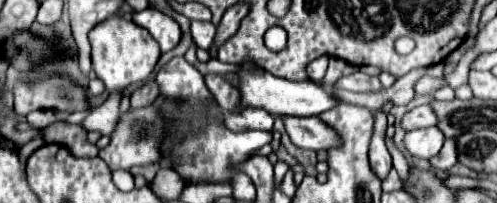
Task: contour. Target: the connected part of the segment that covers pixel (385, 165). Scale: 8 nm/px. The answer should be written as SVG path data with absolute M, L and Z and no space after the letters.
M376 111L374 117L376 117L376 123L374 123L374 135L372 135L372 143L370 143L370 169L372 169L372 173L376 173L376 177L380 177L380 181L384 181L392 169L392 157L384 145L386 113Z

